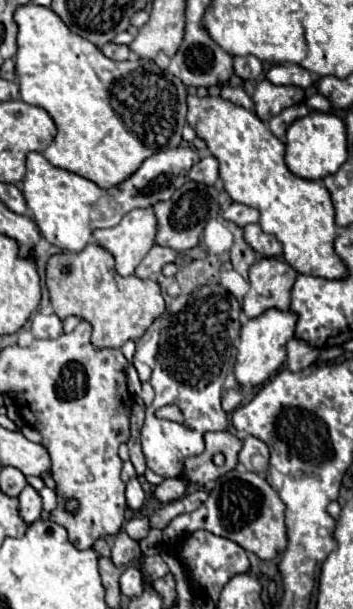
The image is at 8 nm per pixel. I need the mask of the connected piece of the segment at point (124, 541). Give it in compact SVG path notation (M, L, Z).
M119 531L117 533L117 539L115 539L115 545L111 549L111 559L115 565L129 565L133 559L141 557L141 549L139 549L139 543L133 541L125 531Z

